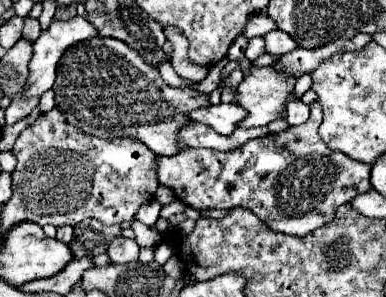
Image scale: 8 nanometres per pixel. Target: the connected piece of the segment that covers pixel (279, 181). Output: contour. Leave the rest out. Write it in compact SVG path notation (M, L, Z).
M318 102L310 104L310 118L302 126L292 126L280 134L268 134L264 138L254 138L238 150L216 152L206 148L186 148L180 154L166 158L156 158L158 182L168 186L174 196L196 210L212 208L246 208L254 212L268 228L292 236L306 236L316 228L334 220L338 206L352 202L358 194L368 192L370 186L370 164L356 162L342 152L328 148L318 136L318 126L322 122L322 108Z

